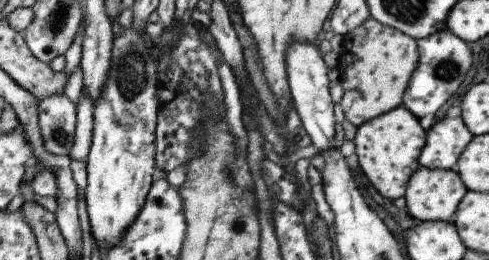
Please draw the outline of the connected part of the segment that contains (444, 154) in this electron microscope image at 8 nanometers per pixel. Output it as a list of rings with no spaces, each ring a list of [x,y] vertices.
[[[460,116],[454,118],[443,117],[440,120],[436,120],[432,127],[425,131],[425,142],[417,157],[419,165],[426,169],[454,169],[458,156],[472,139],[472,136]]]

